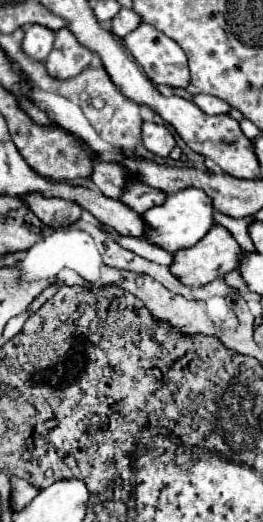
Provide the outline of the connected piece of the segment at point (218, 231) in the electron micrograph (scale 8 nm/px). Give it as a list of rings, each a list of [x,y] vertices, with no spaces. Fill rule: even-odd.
[[[215,225],[197,245],[175,253],[175,263],[171,265],[171,273],[175,277],[179,277],[185,285],[197,285],[199,287],[199,285],[207,285],[209,281],[219,279],[225,273],[233,271],[239,261],[241,261],[239,243],[233,239],[233,235],[225,227]]]

